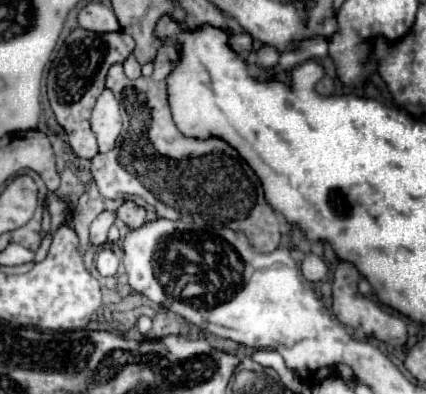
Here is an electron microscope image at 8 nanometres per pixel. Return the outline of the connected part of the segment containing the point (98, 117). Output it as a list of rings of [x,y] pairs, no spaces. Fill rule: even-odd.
[[[104,89],[104,93],[98,97],[96,107],[92,111],[90,119],[92,131],[98,139],[100,151],[110,151],[122,131],[122,119],[120,119],[120,107],[112,95],[110,89]]]

